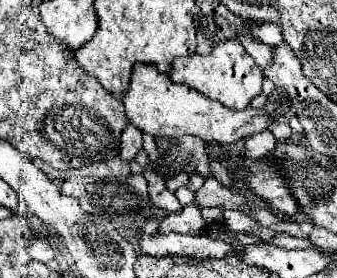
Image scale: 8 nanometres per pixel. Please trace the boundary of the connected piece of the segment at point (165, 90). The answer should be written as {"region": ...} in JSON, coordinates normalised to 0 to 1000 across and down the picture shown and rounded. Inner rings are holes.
{"region":[[[421,223],[398,230],[386,309],[356,353],[374,388],[386,446],[451,489],[534,496],[546,482],[576,482],[611,511],[635,504],[647,518],[688,518],[706,511],[712,496],[730,496],[736,482],[789,468],[795,446],[807,439],[807,424],[766,388],[736,381],[730,396],[682,396],[599,345],[593,331],[576,331],[570,317],[504,295],[504,281],[475,266],[463,237]]]}

